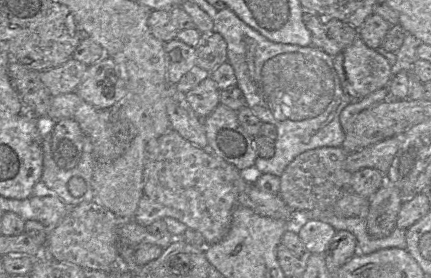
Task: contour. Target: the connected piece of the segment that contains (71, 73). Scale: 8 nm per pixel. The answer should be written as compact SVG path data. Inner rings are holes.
M73 58L61 66L44 70L39 73L39 78L48 88L51 96L75 92L87 70L87 65Z

